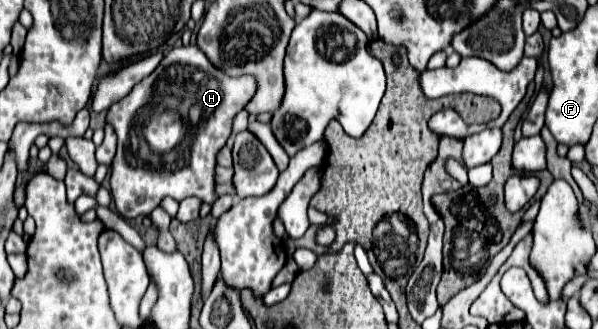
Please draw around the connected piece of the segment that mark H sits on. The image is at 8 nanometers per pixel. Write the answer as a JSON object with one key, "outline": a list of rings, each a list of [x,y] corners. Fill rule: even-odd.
{"outline":[[[198,45],[172,49],[144,81],[140,81],[132,93],[114,103],[108,109],[106,121],[112,123],[118,135],[118,151],[112,161],[110,191],[118,213],[124,219],[150,215],[164,197],[182,201],[186,197],[200,197],[204,203],[214,205],[216,195],[216,155],[232,135],[234,117],[252,101],[258,91],[254,75],[228,77],[224,71],[214,67]]]}

